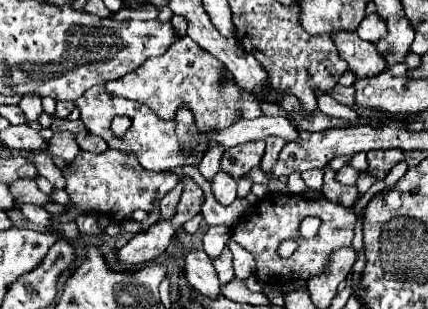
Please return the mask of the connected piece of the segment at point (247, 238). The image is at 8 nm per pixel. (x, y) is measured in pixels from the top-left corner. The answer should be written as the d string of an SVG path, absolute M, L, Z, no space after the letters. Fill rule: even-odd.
M268 194L266 198L258 200L248 214L238 220L232 226L232 240L242 246L244 250L248 250L254 260L256 260L256 278L264 284L276 284L276 280L288 280L288 278L300 278L300 280L308 280L310 276L316 276L324 270L324 266L328 264L328 256L332 250L342 248L342 246L350 246L352 238L354 238L354 224L356 224L356 214L350 208L344 208L336 202L330 200L318 200L312 202L300 194ZM306 216L318 216L322 220L322 228L318 230L318 234L314 238L302 238L300 236L300 222ZM282 240L296 240L300 246L298 250L290 256L290 258L280 258L278 256L278 244Z

